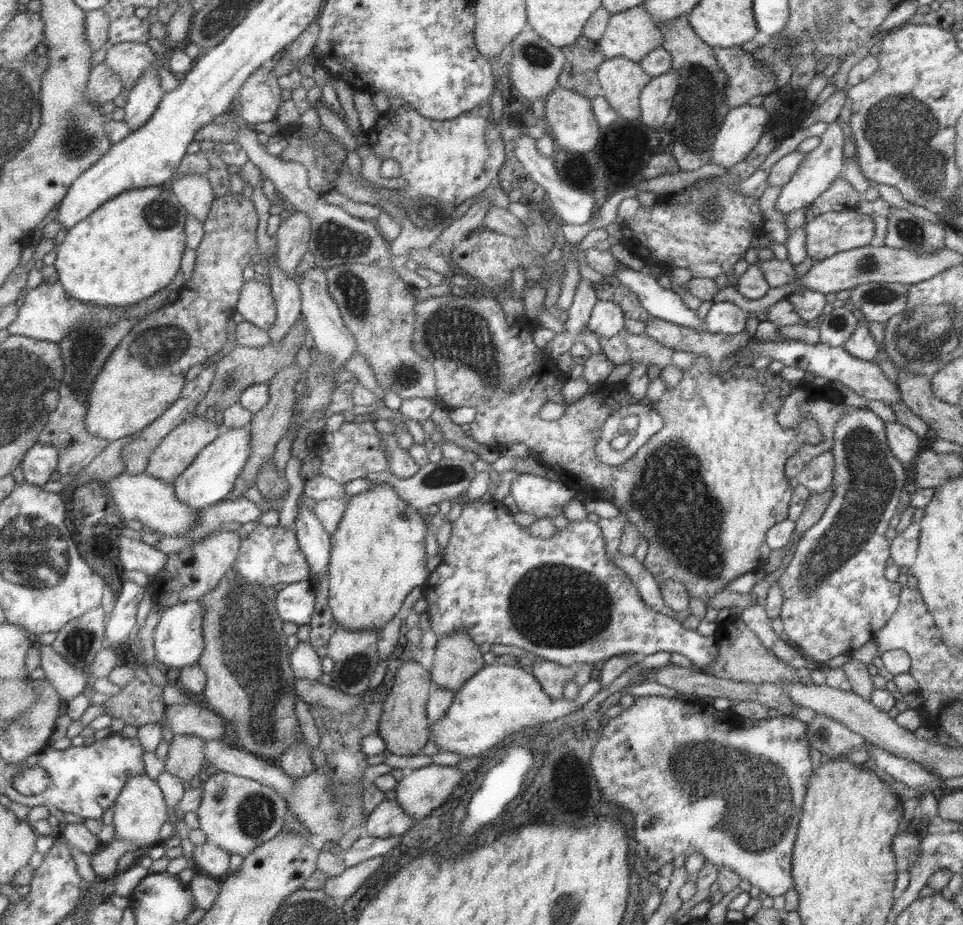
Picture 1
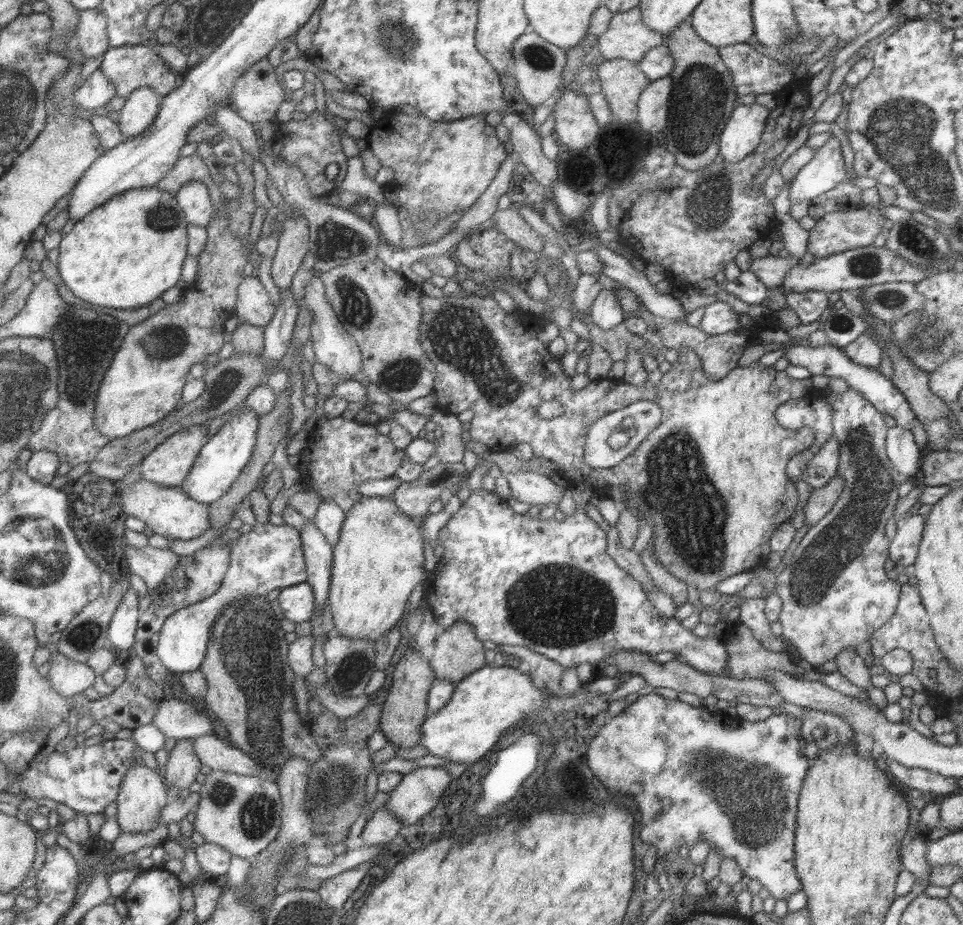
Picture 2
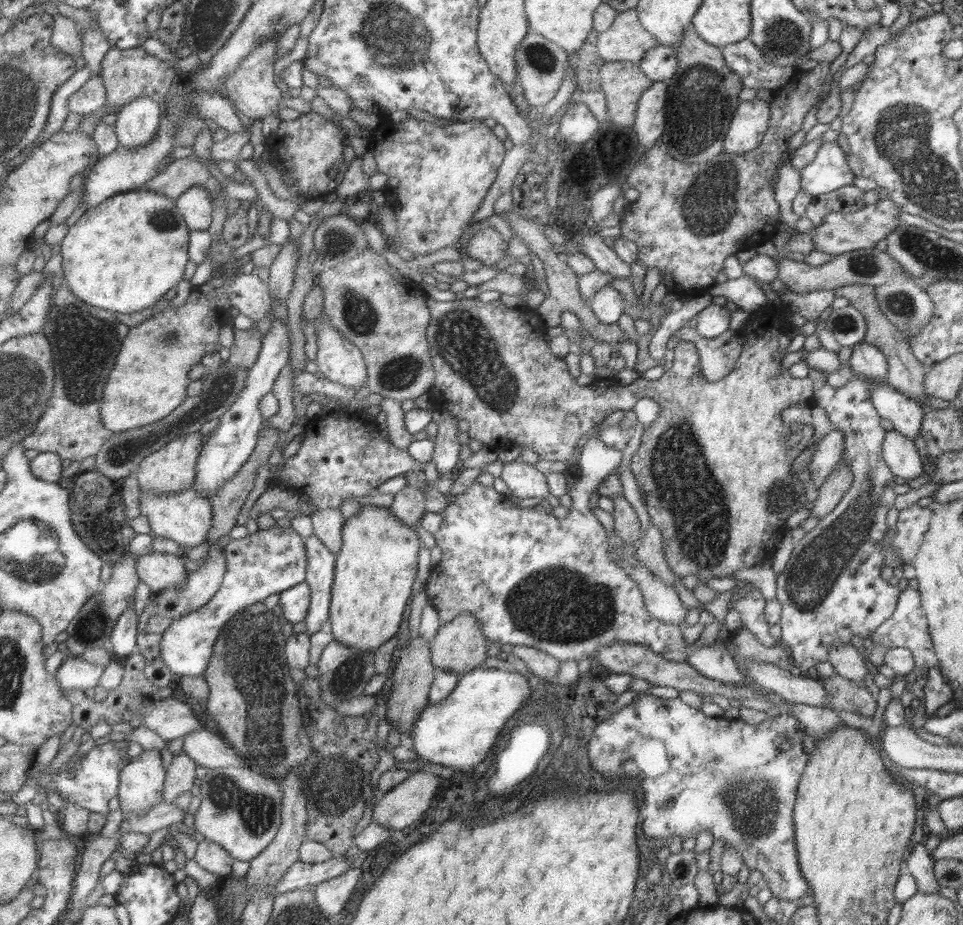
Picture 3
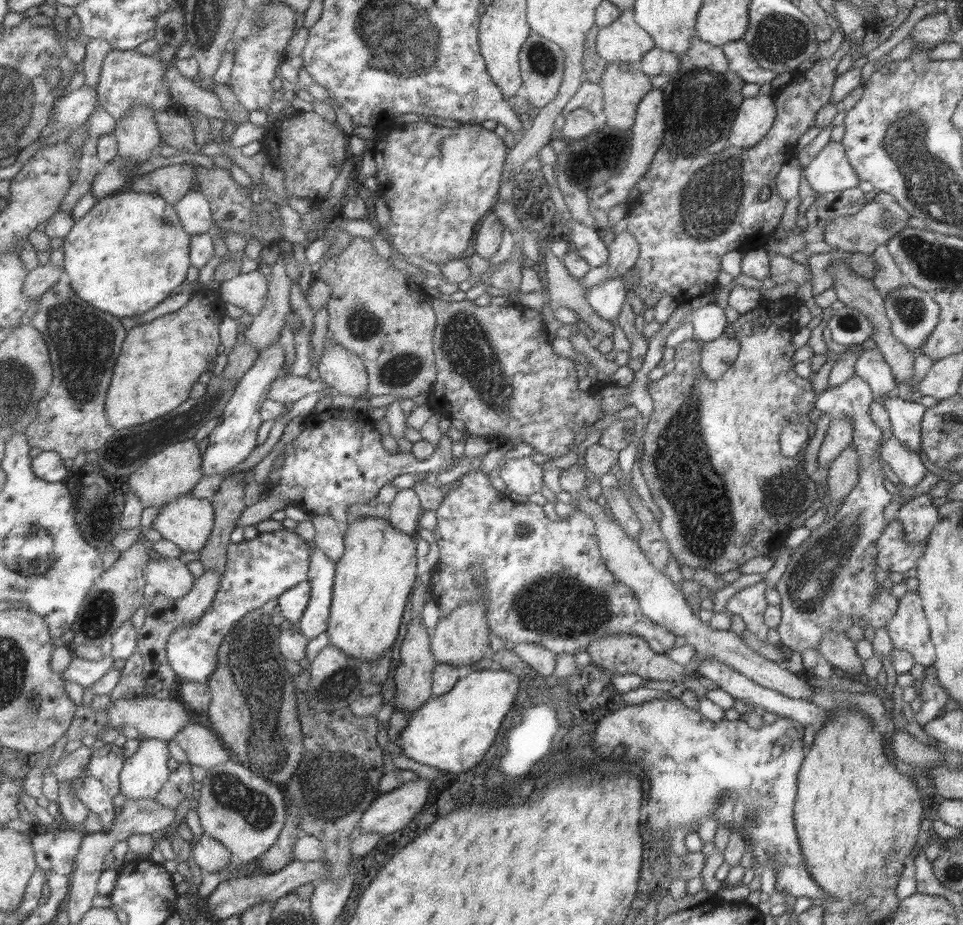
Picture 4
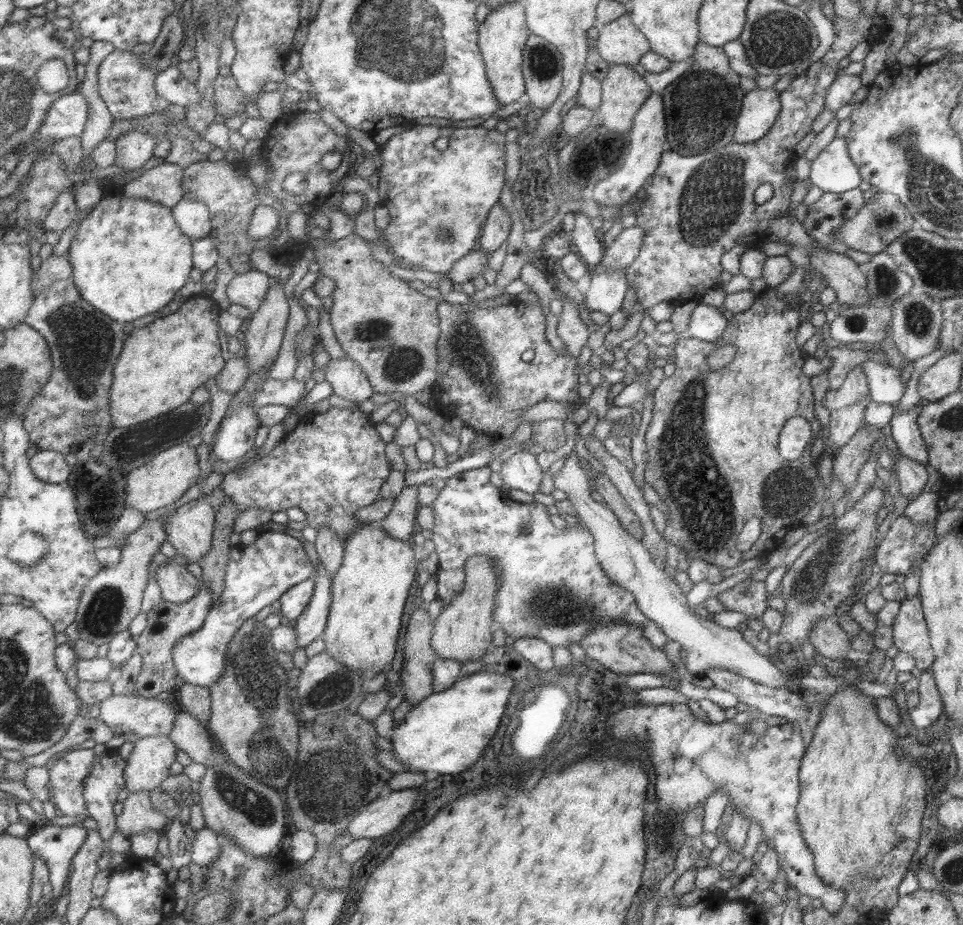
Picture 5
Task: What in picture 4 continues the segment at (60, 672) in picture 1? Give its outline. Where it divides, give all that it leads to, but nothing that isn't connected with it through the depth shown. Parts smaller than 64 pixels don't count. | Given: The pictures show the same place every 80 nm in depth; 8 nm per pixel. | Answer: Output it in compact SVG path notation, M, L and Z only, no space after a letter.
M111 654L97 661L76 657L71 660L63 673L63 678L68 683L78 683L89 691L95 683L104 678L117 664L117 660Z

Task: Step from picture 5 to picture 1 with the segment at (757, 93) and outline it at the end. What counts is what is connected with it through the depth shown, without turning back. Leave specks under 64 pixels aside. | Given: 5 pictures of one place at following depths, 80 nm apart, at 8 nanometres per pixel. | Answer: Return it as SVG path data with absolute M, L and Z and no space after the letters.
M761 105L730 108L710 146L710 162L723 168L741 162L757 144L770 116Z

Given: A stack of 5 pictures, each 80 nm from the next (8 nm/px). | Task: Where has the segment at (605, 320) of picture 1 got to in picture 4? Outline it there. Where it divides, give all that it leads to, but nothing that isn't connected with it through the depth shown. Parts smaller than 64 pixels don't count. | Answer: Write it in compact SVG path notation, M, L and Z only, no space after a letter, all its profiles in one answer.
M616 277L603 280L603 283L595 285L586 291L586 299L589 306L603 319L616 320L625 300L623 280Z

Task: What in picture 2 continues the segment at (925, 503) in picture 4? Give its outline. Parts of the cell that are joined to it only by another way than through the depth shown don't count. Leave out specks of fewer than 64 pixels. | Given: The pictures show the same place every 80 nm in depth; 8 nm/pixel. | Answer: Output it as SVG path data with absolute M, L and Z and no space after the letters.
M917 513L902 514L896 523L896 531L888 546L888 558L895 565L909 566L916 559L922 530L924 529L924 516Z

